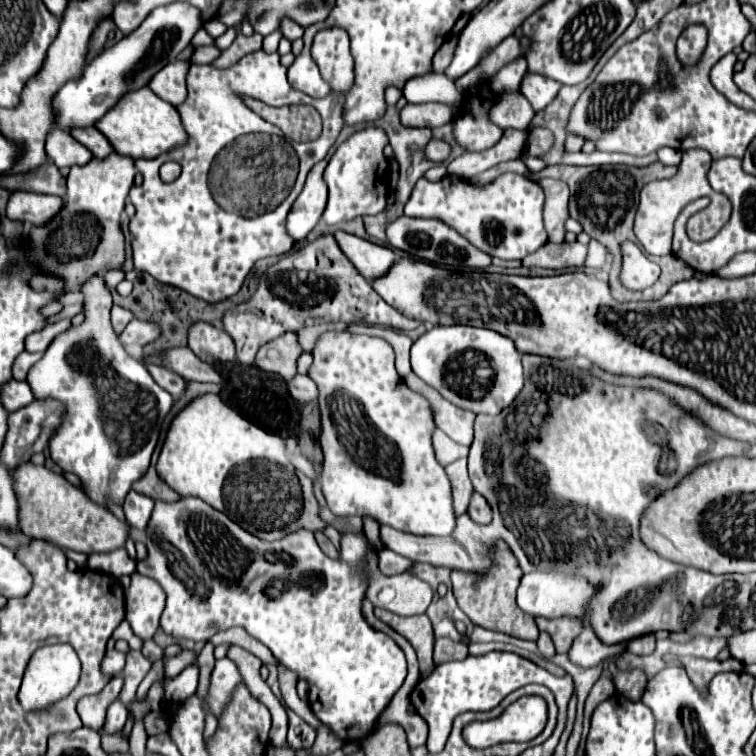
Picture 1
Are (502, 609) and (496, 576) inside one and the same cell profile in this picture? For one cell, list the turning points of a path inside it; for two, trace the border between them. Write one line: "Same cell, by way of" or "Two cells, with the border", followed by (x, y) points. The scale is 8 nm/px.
Same cell, by way of (500, 592)

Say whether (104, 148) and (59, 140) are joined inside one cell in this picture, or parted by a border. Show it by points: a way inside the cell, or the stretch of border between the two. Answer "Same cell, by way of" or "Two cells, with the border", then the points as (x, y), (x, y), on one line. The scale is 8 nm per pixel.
Two cells, with the border (71, 131), (72, 136), (86, 146), (95, 157)

